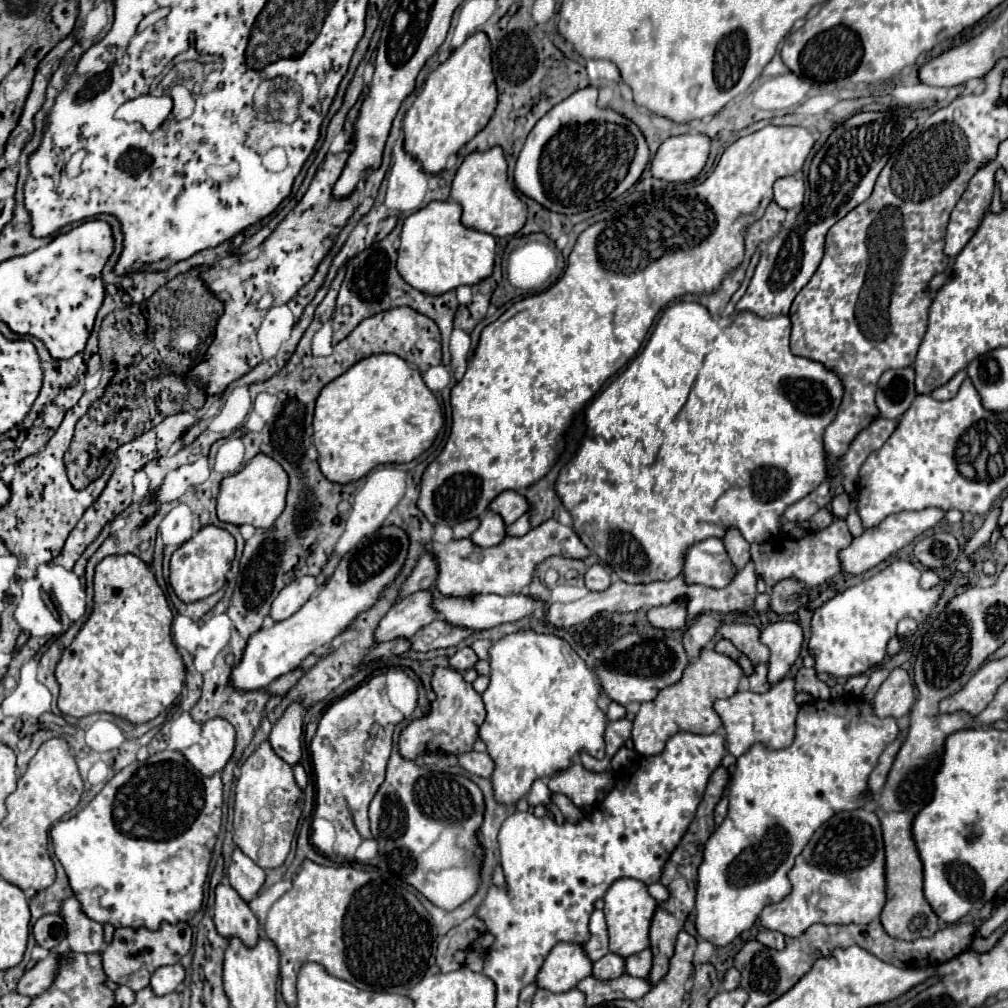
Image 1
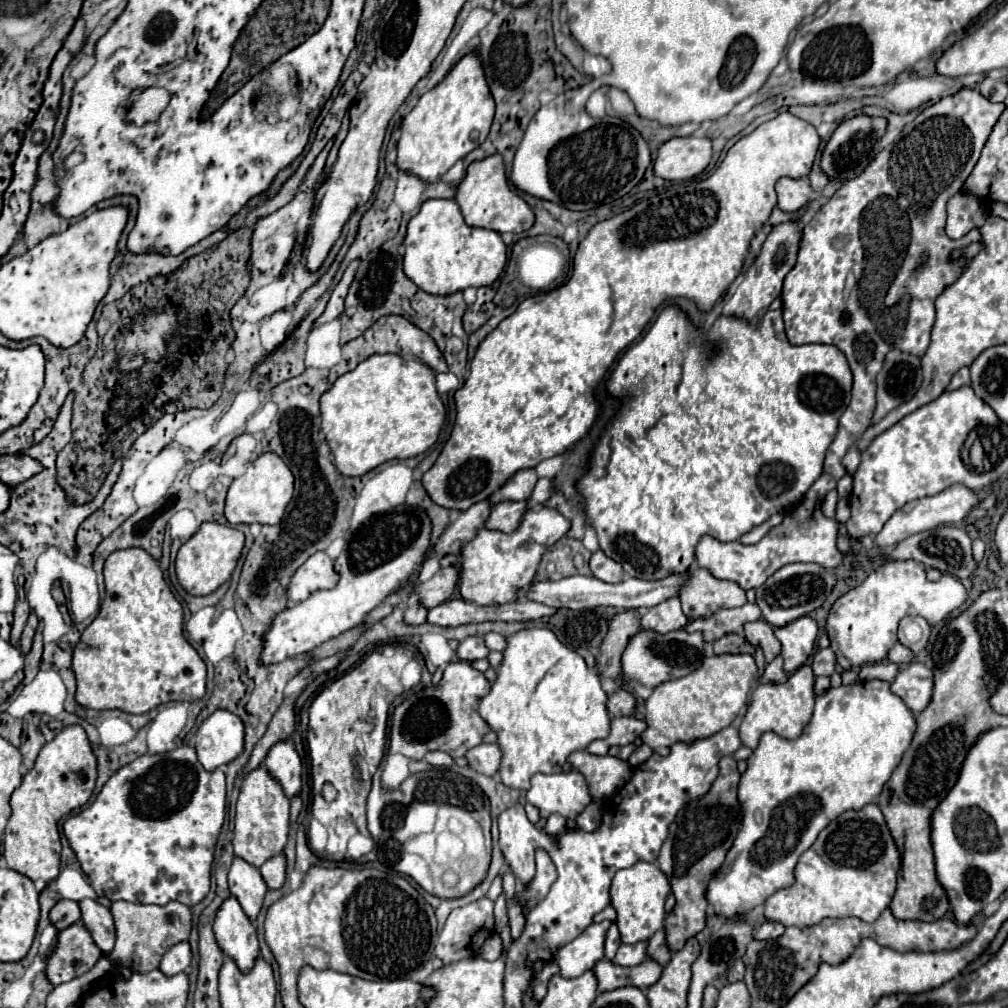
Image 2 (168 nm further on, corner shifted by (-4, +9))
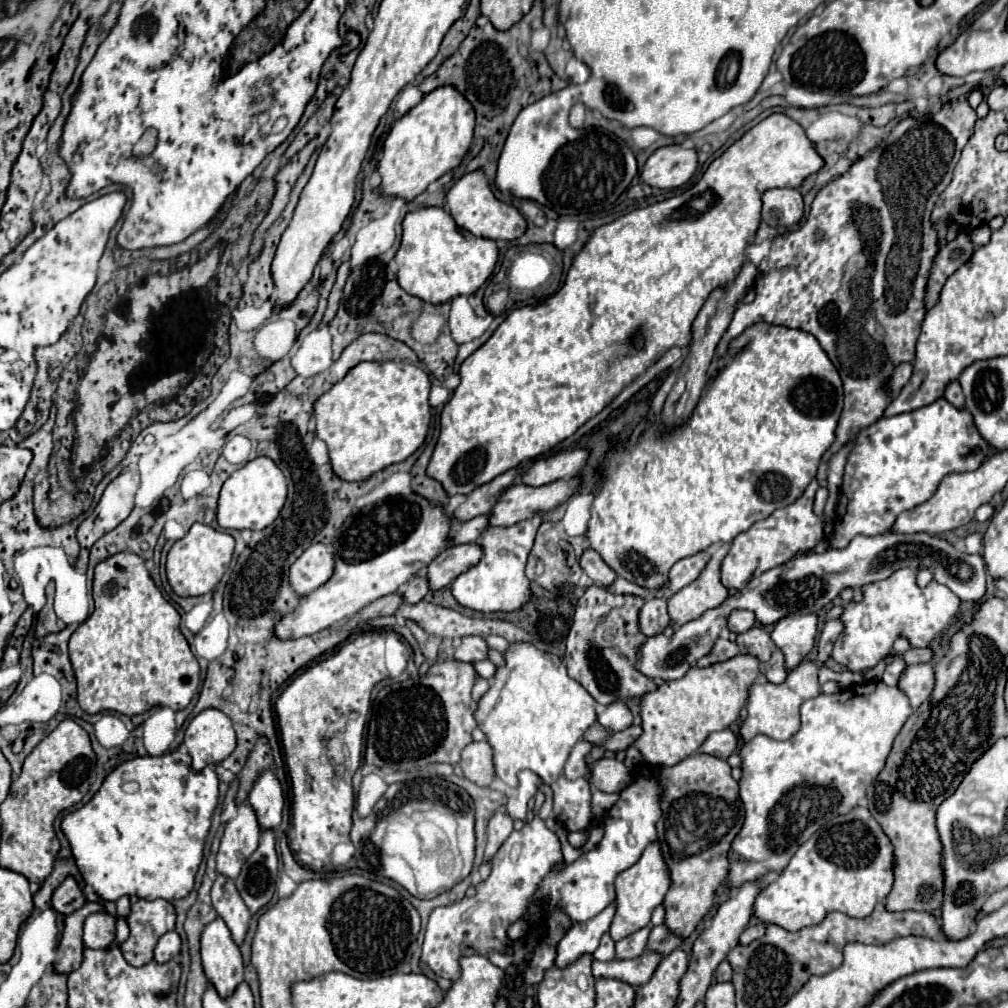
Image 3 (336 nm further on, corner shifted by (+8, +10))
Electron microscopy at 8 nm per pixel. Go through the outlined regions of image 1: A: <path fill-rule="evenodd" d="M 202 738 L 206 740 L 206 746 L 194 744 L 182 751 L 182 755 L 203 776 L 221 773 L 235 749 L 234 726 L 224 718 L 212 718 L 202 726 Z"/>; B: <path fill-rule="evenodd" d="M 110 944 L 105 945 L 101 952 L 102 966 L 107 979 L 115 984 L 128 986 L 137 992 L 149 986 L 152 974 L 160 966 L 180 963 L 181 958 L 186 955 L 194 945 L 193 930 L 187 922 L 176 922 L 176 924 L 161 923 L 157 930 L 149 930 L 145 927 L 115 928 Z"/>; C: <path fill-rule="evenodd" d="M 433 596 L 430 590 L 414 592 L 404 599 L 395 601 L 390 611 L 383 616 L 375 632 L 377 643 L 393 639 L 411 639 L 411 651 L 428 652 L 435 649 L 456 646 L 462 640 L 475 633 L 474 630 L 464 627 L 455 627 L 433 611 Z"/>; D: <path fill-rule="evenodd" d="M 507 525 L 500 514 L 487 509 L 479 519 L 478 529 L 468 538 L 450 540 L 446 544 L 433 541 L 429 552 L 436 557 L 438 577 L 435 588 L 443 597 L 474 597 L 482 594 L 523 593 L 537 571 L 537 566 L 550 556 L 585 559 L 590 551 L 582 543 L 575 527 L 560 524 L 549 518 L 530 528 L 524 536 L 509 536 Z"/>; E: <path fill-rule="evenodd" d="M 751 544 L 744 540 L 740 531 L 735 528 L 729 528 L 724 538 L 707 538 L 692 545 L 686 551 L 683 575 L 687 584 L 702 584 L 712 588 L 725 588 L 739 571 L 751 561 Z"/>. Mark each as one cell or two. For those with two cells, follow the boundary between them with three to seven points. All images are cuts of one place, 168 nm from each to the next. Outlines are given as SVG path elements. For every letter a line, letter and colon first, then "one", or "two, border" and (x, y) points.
A: one
B: one
C: two, border (438, 616), (423, 625), (410, 638)
D: two, border (507, 535), (497, 544), (487, 547), (477, 545), (470, 537)
E: two, border (723, 539), (722, 543), (731, 563), (739, 570)

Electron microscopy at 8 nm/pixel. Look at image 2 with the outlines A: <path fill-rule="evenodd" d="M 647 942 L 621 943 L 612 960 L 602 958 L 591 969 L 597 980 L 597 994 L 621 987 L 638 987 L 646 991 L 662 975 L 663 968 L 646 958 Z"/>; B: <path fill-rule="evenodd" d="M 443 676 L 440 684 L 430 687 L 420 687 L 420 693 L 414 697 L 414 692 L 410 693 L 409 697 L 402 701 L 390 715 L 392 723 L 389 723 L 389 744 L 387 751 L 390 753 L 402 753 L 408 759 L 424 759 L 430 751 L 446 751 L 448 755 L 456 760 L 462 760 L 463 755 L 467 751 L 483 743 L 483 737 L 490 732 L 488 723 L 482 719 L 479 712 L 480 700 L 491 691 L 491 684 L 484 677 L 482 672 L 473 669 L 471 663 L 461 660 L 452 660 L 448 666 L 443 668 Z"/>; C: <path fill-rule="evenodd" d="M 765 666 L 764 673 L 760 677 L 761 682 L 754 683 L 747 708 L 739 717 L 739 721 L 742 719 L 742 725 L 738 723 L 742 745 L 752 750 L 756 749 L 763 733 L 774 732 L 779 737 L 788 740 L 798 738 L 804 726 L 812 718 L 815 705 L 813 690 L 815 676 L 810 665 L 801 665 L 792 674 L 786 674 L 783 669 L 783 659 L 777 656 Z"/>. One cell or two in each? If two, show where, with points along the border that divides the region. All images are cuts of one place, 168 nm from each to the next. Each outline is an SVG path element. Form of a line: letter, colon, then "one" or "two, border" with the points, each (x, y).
A: two, border (645, 958), (634, 966), (621, 966), (610, 960)
B: one
C: two, border (789, 674), (783, 682), (760, 682)

